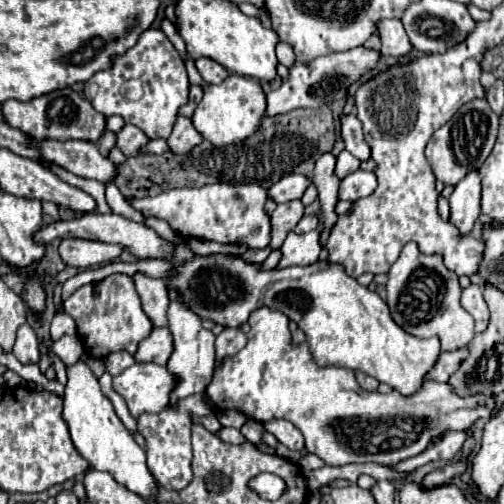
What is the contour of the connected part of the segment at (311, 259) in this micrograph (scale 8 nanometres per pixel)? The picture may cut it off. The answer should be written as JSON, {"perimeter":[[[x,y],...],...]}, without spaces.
{"perimeter":[[[289,231],[283,247],[281,247],[281,261],[277,269],[293,267],[293,265],[313,265],[319,259],[319,231],[309,231],[309,233],[293,233]]]}

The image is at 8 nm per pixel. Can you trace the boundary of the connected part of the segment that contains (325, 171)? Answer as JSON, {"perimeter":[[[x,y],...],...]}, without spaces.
{"perimeter":[[[331,153],[321,155],[315,163],[313,183],[319,191],[319,203],[321,203],[321,219],[323,219],[323,231],[321,231],[321,245],[327,245],[327,237],[331,227],[337,223],[339,215],[335,213],[335,205],[339,201],[339,183],[341,179],[335,175],[335,157]]]}

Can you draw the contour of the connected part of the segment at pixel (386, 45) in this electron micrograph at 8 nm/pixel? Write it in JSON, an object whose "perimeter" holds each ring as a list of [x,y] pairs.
{"perimeter":[[[385,19],[377,25],[377,33],[383,41],[381,53],[393,55],[393,57],[405,57],[413,51],[413,45],[403,29],[403,23],[399,19]]]}

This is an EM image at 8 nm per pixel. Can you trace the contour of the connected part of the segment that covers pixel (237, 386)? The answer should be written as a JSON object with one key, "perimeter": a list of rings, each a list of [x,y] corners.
{"perimeter":[[[259,307],[251,313],[251,331],[247,333],[249,341],[247,345],[235,355],[235,357],[229,357],[223,361],[223,367],[215,369],[215,375],[209,383],[209,389],[207,389],[207,395],[211,399],[211,403],[217,407],[217,411],[241,411],[243,415],[247,415],[249,419],[255,419],[259,423],[267,423],[271,419],[285,419],[285,421],[291,421],[303,435],[305,435],[305,447],[309,453],[315,453],[319,459],[325,461],[325,465],[349,465],[349,463],[377,463],[377,465],[395,465],[403,459],[409,459],[413,455],[419,455],[423,453],[437,437],[441,437],[443,433],[447,431],[463,431],[463,429],[469,429],[477,419],[487,419],[491,417],[495,411],[497,411],[497,397],[495,395],[457,395],[453,391],[453,387],[449,383],[439,383],[439,381],[429,381],[425,387],[421,387],[421,391],[417,391],[417,395],[409,395],[409,399],[405,399],[403,395],[397,395],[397,391],[391,391],[387,395],[381,395],[377,391],[363,391],[359,387],[359,383],[355,381],[355,375],[353,371],[349,369],[339,369],[339,367],[317,367],[317,363],[313,363],[313,357],[309,355],[309,345],[307,343],[299,343],[295,345],[293,339],[291,339],[291,331],[289,331],[289,317],[283,315],[281,311],[277,309],[271,309],[271,307]]]}

